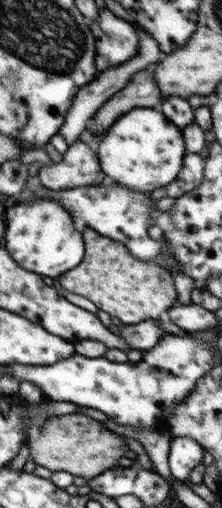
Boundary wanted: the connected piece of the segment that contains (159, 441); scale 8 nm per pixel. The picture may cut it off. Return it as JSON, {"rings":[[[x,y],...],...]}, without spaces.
{"rings":[[[107,420],[101,423],[107,430],[117,434],[123,434],[125,437],[133,438],[140,442],[146,450],[150,461],[159,475],[169,482],[172,481],[172,475],[168,463],[170,442],[172,435],[163,430],[141,430],[137,428],[117,424],[116,421]]]}

